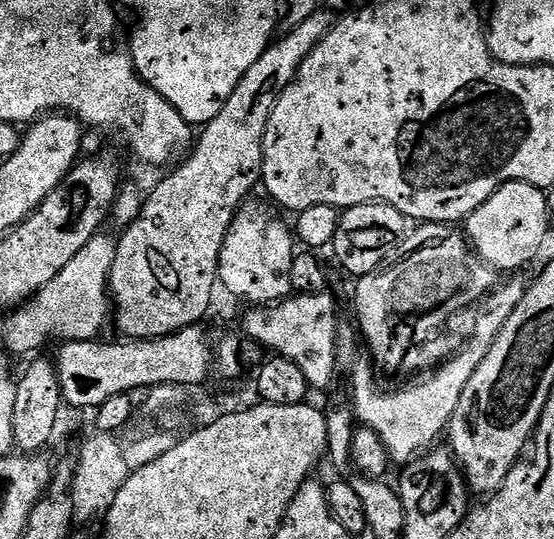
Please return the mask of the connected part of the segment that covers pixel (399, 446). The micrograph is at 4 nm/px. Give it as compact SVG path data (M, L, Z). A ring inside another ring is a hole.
M512 280L505 288L497 287L485 296L478 305L480 313L476 316L476 329L473 330L468 345L457 356L456 353L449 355L431 374L417 375L411 382L405 383L408 384L405 388L400 388L397 392L376 392L378 376L371 363L353 366L350 397L352 410L363 427L374 430L374 434L382 438L382 442L388 448L389 461L393 465L411 464L413 460L429 451L439 436L441 439L447 433L448 424L454 418L454 410L458 410L462 390L466 390L466 382L474 378L474 370L478 370L478 366L482 366L482 358L490 354L494 338L498 338L502 326L506 326L518 302L522 302L525 291L525 281Z

